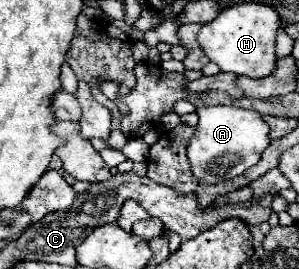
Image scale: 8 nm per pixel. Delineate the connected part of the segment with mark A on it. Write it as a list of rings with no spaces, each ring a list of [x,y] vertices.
[[[206,106],[198,108],[196,114],[200,116],[200,122],[188,142],[188,160],[194,176],[208,184],[218,184],[240,176],[250,166],[258,164],[262,152],[270,144],[268,124],[258,112],[240,110],[234,106]]]

